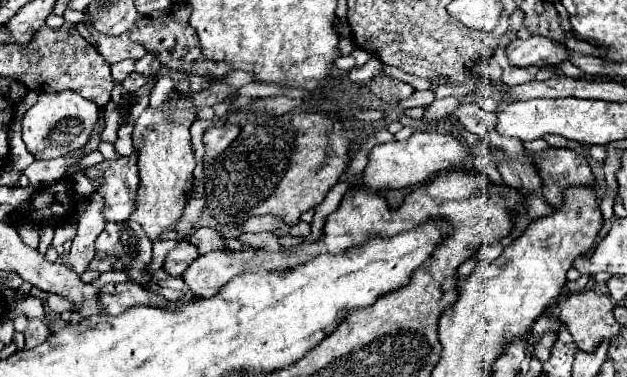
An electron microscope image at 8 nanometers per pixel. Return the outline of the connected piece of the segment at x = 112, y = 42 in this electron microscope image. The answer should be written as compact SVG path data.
M90 23L86 25L90 35L98 41L98 53L112 65L118 63L122 59L142 59L146 55L146 49L134 41L130 41L128 31L118 35L118 37L106 37L106 35L98 35L94 33L94 29L90 29Z

